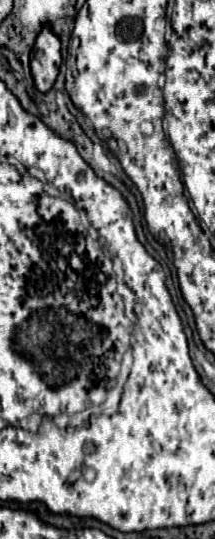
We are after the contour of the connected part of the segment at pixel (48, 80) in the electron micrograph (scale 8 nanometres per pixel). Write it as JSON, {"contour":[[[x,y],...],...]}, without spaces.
{"contour":[[[47,27],[39,33],[35,47],[31,51],[31,75],[35,81],[35,87],[41,93],[47,93],[59,73],[61,65],[61,43],[57,35],[53,35]]]}

